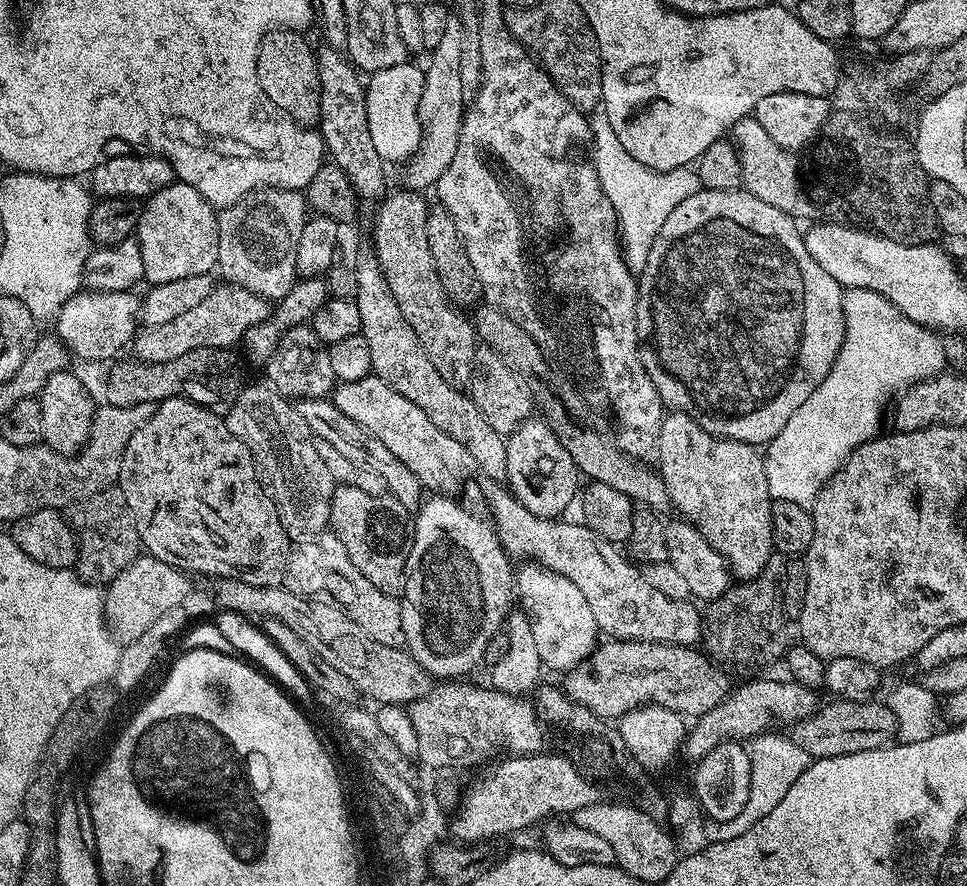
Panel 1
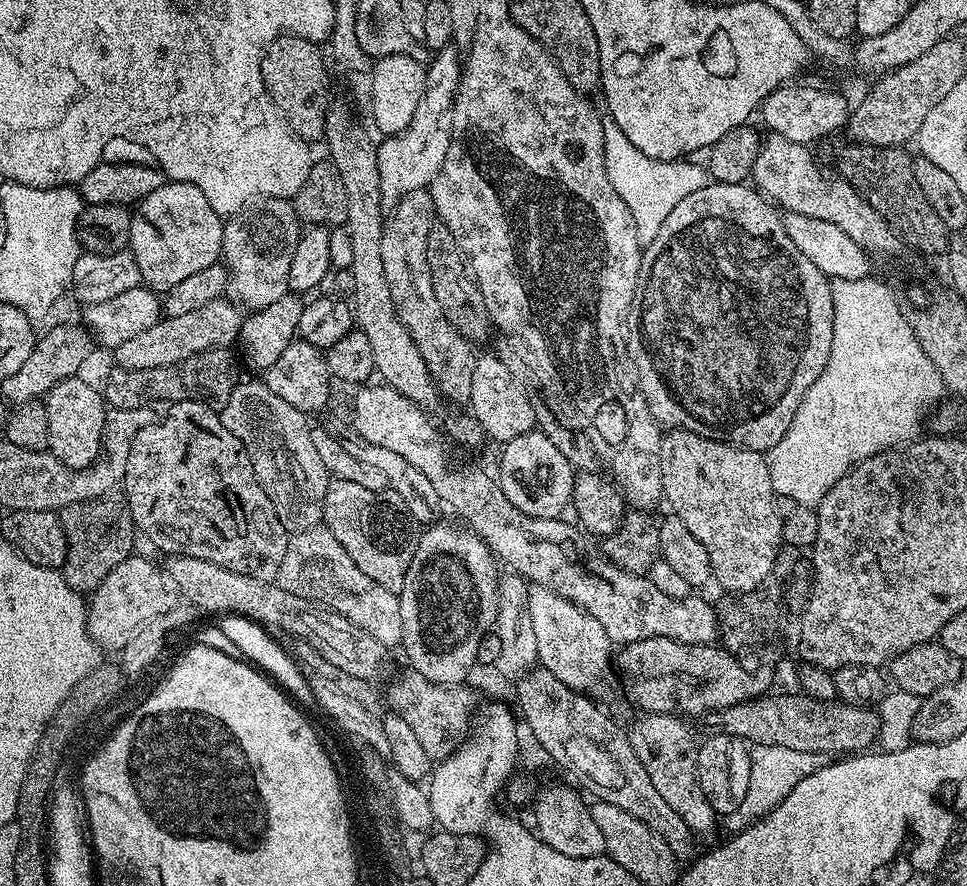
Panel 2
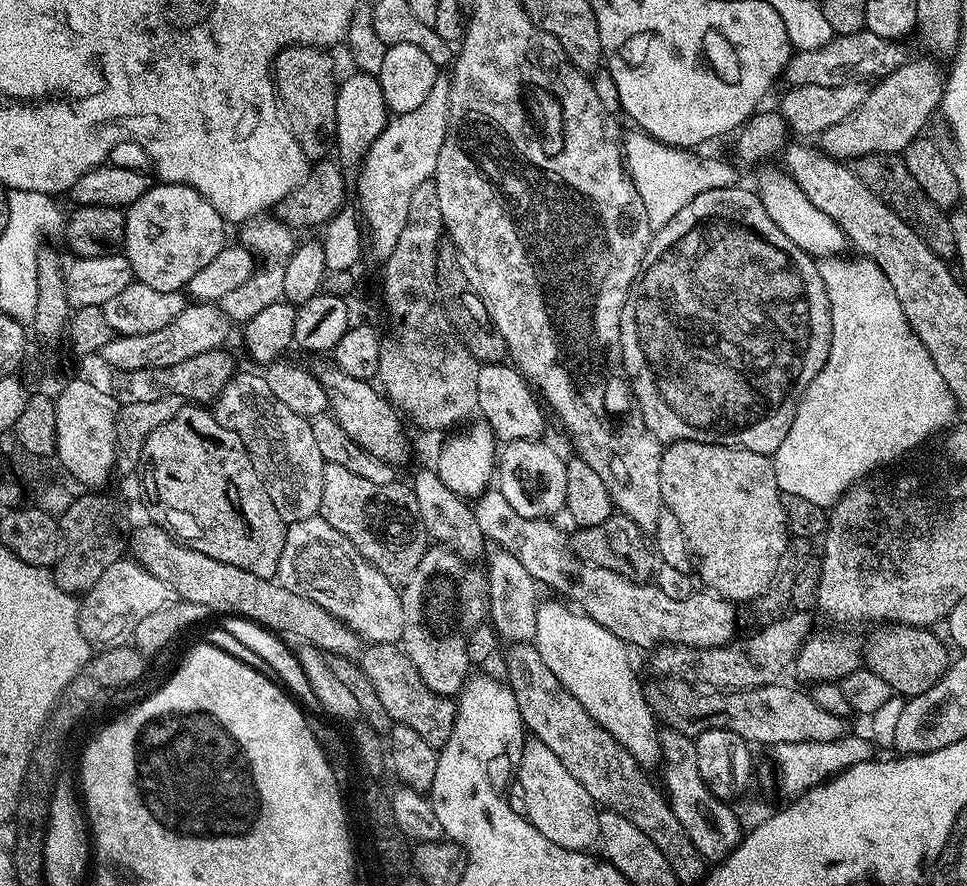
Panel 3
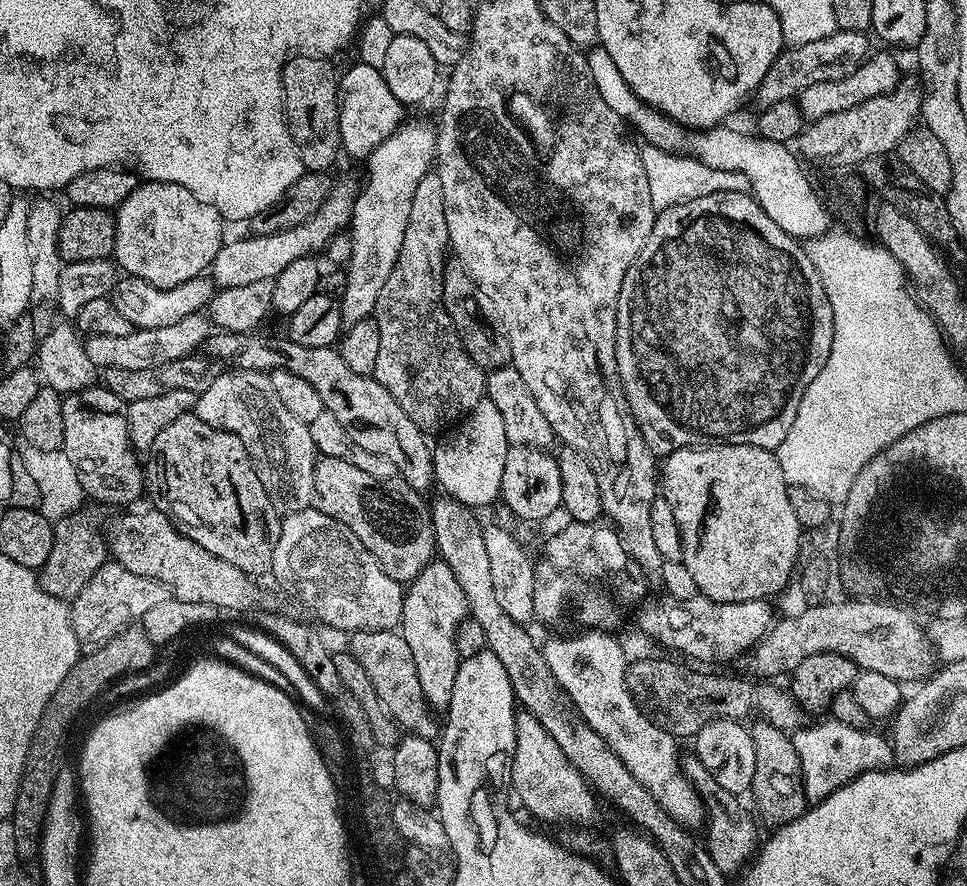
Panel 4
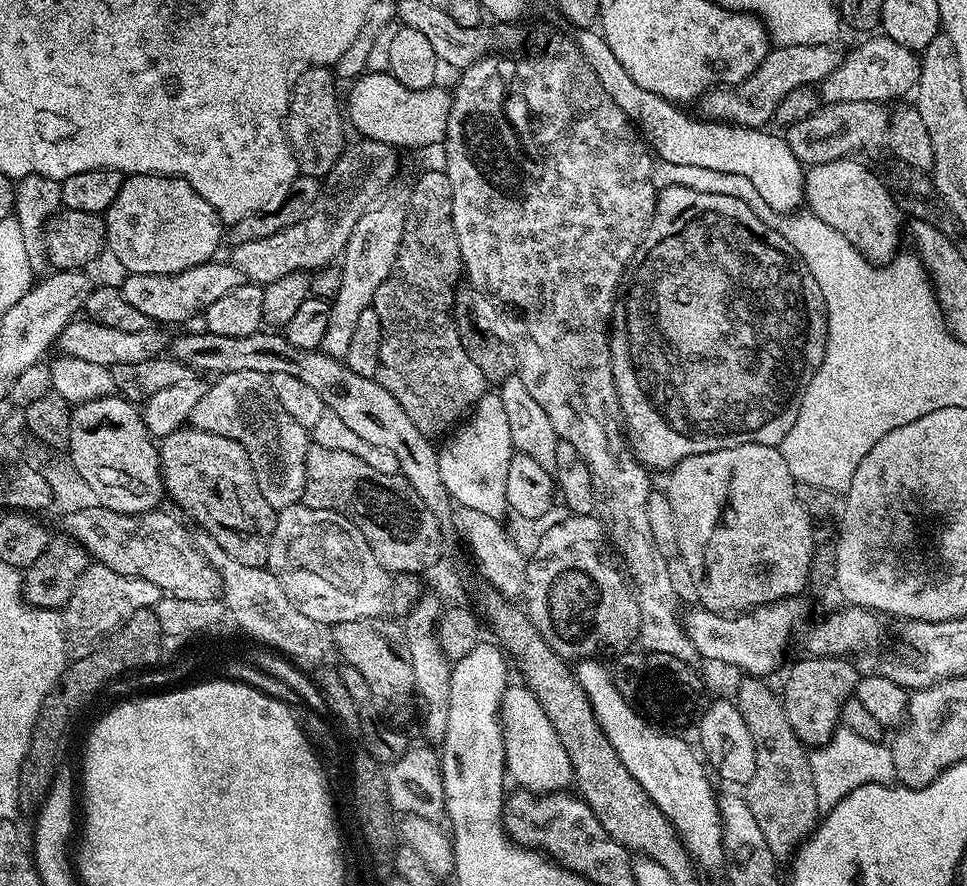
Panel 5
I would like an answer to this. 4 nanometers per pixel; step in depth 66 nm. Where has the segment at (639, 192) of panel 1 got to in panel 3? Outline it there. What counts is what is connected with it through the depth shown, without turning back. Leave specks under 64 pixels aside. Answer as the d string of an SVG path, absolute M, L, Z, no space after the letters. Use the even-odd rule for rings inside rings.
M639 130L625 131L622 136L624 166L628 177L638 190L638 198L642 198L642 206L646 206L646 218L653 230L666 226L682 206L686 206L698 194L706 194L706 190L722 190L737 187L735 168L716 156L699 156L701 153L687 148L672 148L662 144Z

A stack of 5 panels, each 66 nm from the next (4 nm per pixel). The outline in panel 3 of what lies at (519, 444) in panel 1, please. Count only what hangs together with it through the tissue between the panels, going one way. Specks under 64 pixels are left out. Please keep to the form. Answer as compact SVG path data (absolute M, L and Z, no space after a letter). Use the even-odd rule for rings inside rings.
M515 440L504 444L498 456L498 490L522 518L551 518L566 502L566 460L539 440Z

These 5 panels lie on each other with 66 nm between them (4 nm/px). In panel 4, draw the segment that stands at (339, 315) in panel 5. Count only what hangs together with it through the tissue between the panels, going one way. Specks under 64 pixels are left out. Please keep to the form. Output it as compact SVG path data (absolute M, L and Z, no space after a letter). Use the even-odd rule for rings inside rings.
M424 120L402 123L396 132L366 157L368 181L356 193L352 207L352 249L346 265L346 290L340 301L340 323L345 329L354 322L369 319L378 306L378 294L398 262L398 250L402 250L402 238L406 238L406 222L410 222L410 202L414 202L414 190L427 172L433 171L436 158L436 128Z

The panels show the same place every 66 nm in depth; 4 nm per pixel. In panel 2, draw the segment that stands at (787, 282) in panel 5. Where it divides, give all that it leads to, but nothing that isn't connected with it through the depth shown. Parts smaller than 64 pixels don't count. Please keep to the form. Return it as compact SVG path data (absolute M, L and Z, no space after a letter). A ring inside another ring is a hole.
M710 182L702 190L694 190L694 194L686 194L686 198L682 198L682 202L678 202L678 206L666 214L666 222L662 222L656 237L643 249L640 282L636 286L636 299L626 321L626 335L628 357L636 369L636 383L650 406L650 414L661 429L685 428L688 432L711 440L735 444L737 448L768 452L778 446L778 442L782 442L782 434L790 430L798 402L802 402L806 390L814 386L818 374L822 374L830 358L830 346L834 342L832 286L829 277L818 270L818 266L814 266L814 262L810 262L810 258L806 258L806 254L802 254L794 242L790 242L790 234L786 234L781 213L755 187L747 183Z

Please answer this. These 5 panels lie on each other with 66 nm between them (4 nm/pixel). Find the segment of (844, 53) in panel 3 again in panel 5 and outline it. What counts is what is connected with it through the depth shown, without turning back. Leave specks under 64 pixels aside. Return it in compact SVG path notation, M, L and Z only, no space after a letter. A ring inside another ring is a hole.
M831 43L814 46L773 47L766 54L762 66L750 74L741 84L717 86L708 89L698 101L699 115L705 120L725 124L741 124L743 128L764 128L767 120L775 117L778 106L790 90L816 86L821 83L842 59Z

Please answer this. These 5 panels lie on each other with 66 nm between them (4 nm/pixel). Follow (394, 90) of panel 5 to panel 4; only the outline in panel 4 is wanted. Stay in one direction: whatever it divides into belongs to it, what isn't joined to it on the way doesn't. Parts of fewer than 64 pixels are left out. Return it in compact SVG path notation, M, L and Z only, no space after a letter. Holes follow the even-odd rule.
M361 62L341 73L339 104L339 134L345 155L365 159L369 153L397 131L404 122L405 105L398 102L386 85L383 71Z

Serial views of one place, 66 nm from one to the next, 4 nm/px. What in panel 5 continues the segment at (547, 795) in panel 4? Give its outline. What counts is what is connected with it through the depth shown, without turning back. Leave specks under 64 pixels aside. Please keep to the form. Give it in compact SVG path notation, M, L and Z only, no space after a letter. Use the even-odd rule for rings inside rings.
M512 684L503 694L500 703L500 720L504 726L505 769L523 791L544 795L567 789L574 780L572 763L566 748L541 703L527 685Z

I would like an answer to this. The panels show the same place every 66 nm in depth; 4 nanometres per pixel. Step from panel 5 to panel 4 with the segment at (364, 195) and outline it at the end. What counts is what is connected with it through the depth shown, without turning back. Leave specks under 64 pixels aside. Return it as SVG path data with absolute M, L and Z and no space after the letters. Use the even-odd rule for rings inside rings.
M339 180L333 183L326 202L318 210L316 216L310 217L302 226L294 226L290 230L275 232L269 236L249 235L249 240L229 239L218 250L210 269L210 279L213 285L220 288L233 288L234 286L250 286L250 282L275 280L290 262L298 258L306 258L320 251L352 223L352 207L356 201L358 184L352 180Z

